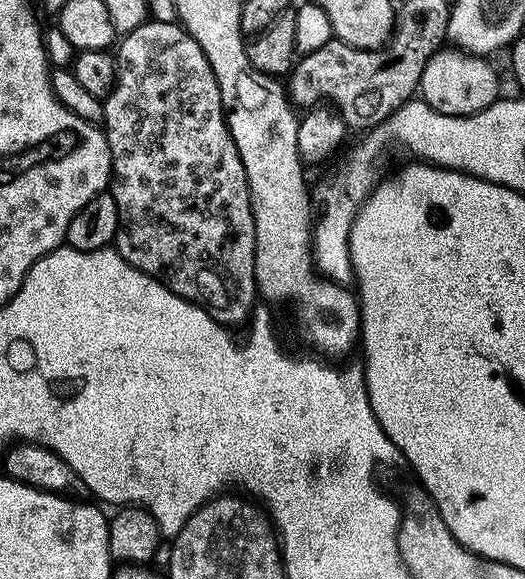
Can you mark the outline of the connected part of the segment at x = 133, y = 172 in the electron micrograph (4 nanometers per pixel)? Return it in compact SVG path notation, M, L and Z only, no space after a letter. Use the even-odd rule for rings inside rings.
M148 21L142 23L140 27L126 32L126 34L118 40L113 54L115 57L115 85L112 87L110 93L107 94L106 99L102 100L103 122L101 124L101 130L103 134L107 136L109 153L111 154L111 181L109 184L109 193L117 201L117 213L119 214L119 228L115 234L115 241L113 244L114 250L118 251L119 256L121 256L121 258L129 265L133 265L139 271L144 271L146 275L151 276L151 278L157 280L158 283L163 283L173 293L180 295L182 299L187 299L189 302L198 305L201 309L205 309L209 313L209 317L213 317L217 322L222 323L224 327L235 329L235 326L237 326L238 323L246 324L248 320L250 320L257 306L257 292L255 289L255 222L253 221L253 213L251 212L251 194L249 193L249 181L245 177L245 165L237 153L237 145L233 141L233 137L227 128L227 116L223 113L221 89L217 89L217 77L213 77L213 69L209 65L209 61L201 49L201 45L197 45L197 41L178 22L157 23Z

